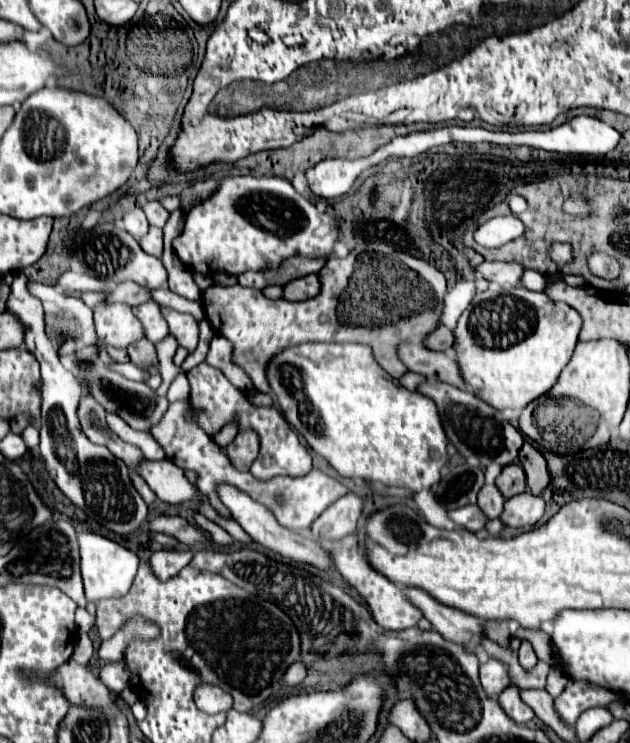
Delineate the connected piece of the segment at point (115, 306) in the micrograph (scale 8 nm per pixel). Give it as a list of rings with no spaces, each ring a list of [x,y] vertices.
[[[100,303],[94,311],[94,323],[98,339],[110,347],[126,349],[130,343],[146,337],[142,331],[142,323],[138,323],[132,309],[122,303]]]

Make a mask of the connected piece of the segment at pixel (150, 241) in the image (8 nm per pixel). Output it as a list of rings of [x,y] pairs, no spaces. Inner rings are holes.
[[[150,227],[148,235],[140,239],[140,247],[154,257],[162,257],[162,229]]]

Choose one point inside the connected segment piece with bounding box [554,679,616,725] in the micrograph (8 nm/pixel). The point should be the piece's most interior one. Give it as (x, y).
(578, 696)

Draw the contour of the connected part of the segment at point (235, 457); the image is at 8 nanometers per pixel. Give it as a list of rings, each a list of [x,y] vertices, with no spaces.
[[[252,429],[240,431],[236,439],[226,447],[228,459],[238,467],[238,471],[248,471],[252,461],[258,457],[258,435]]]

